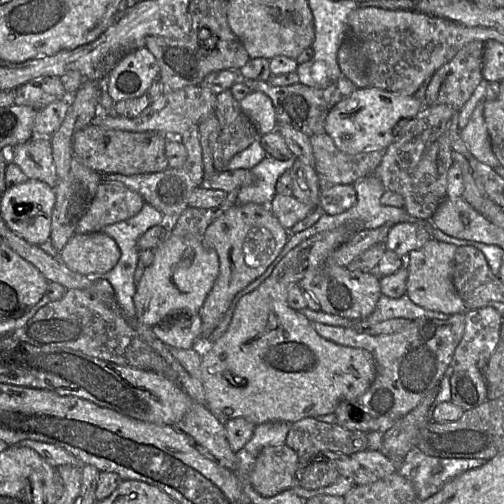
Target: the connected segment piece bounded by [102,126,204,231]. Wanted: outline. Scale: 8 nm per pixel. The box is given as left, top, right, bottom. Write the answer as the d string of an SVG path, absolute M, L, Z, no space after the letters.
M192 126L178 137L187 150L187 159L183 166L179 168L167 168L160 172L136 174L136 175L123 175L120 173L107 173L102 174L103 181L119 181L126 187L138 192L146 203L151 204L159 211L161 211L167 221L166 226L169 231L169 221L176 219L182 212L187 209L188 196L197 187L201 187L204 179L203 161L202 161L202 148L199 141L198 126Z

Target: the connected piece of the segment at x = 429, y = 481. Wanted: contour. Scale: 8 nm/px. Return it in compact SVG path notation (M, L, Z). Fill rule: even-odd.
M412 448L400 464L398 473L412 482L417 500L426 500L462 473L481 467L484 459L441 458Z

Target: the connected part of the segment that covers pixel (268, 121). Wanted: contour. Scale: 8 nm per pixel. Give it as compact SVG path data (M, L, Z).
M250 92L239 101L241 113L255 125L260 135L276 129L275 110L271 99L262 92Z

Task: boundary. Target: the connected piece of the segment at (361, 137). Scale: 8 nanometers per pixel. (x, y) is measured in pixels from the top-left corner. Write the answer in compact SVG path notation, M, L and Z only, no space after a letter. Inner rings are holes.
M373 87L359 88L329 111L325 120L325 133L332 138L340 151L347 154L368 150L384 151L394 139L394 127L397 123L402 119L415 117L424 106L424 103L414 96L395 94Z

